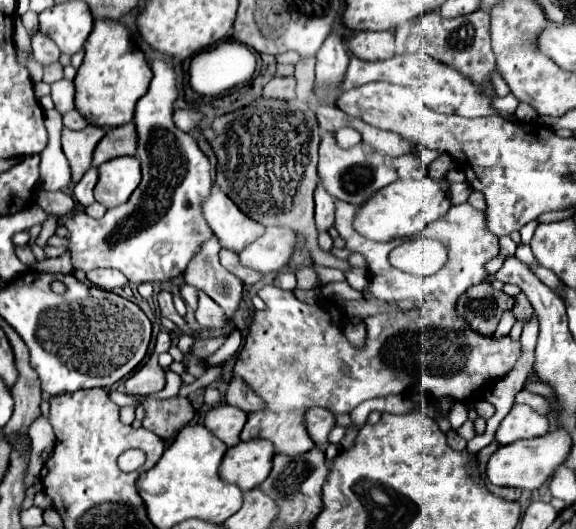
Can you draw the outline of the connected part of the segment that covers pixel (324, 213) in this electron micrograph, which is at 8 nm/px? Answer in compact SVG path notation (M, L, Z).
M318 182L314 190L314 204L316 204L316 228L328 230L334 224L334 198L324 190L322 182Z

